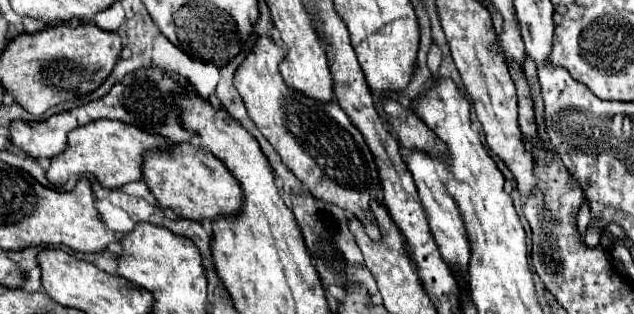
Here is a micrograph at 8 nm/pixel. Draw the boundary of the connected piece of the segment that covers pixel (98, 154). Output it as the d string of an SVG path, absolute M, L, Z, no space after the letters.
M97 120L69 132L67 150L51 160L47 170L49 182L65 184L71 176L93 174L105 188L121 188L143 178L143 158L151 150L169 150L169 142L157 134L143 132L135 126L117 120Z

